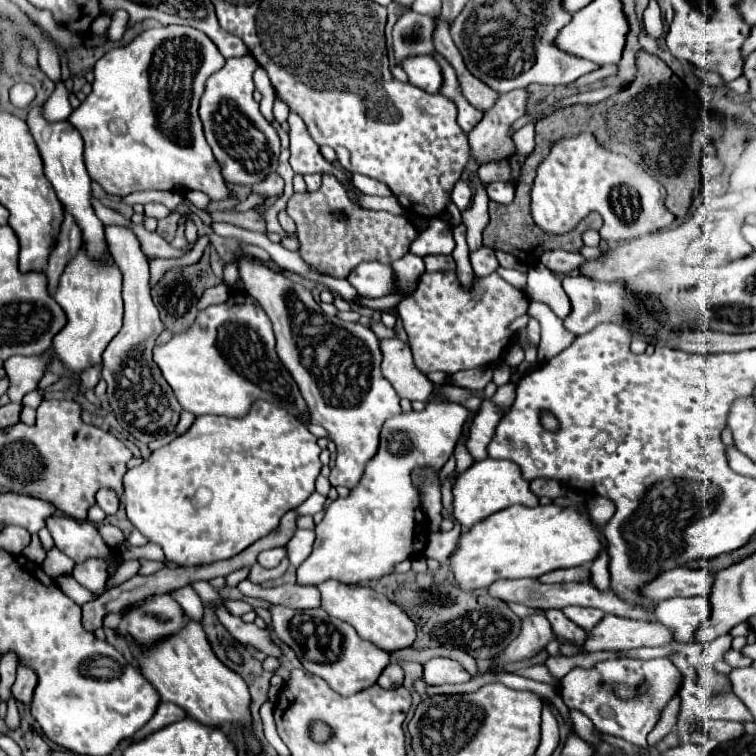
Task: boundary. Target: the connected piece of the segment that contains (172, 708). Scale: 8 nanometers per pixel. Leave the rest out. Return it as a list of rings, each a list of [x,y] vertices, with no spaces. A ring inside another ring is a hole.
[[[160,702],[160,706],[158,706],[156,714],[152,716],[152,720],[150,720],[138,734],[134,734],[134,738],[128,740],[128,742],[146,738],[148,734],[152,734],[152,732],[156,732],[156,730],[160,730],[160,728],[172,724],[172,722],[178,722],[178,720],[182,720],[182,718],[186,718],[186,716],[188,716],[188,714],[186,714],[180,706],[170,704],[170,702]]]

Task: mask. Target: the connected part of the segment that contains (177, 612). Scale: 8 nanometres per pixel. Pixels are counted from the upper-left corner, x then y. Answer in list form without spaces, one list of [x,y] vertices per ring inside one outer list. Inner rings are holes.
[[[158,594],[144,602],[140,608],[130,610],[118,628],[138,644],[150,646],[152,642],[178,632],[184,626],[182,616],[184,614],[180,604],[172,600],[170,594]]]

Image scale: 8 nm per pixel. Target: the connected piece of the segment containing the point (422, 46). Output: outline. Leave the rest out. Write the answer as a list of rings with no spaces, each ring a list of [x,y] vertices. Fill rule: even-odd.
[[[414,10],[402,14],[394,24],[394,52],[396,60],[416,54],[432,54],[432,30],[436,20],[432,16],[416,14]]]

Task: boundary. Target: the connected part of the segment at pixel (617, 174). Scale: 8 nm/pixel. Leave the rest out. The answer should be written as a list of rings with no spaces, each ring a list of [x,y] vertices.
[[[578,134],[572,140],[556,142],[548,158],[540,164],[534,180],[534,188],[532,188],[532,216],[542,230],[548,230],[552,234],[564,234],[572,230],[590,212],[598,212],[604,220],[600,228],[600,236],[608,242],[620,242],[620,240],[638,238],[662,228],[670,228],[676,218],[666,210],[664,200],[666,200],[666,188],[658,180],[648,176],[626,156],[600,148],[592,134]]]

